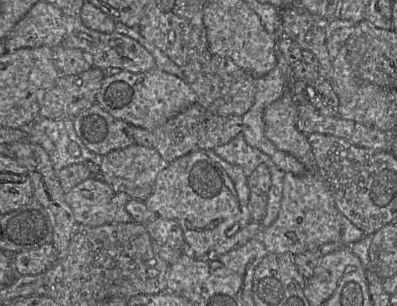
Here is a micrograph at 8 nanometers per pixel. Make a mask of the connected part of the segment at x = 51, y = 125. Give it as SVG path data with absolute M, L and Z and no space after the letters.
M39 117L34 122L20 127L20 129L28 134L29 142L37 143L46 150L56 173L72 164L97 162L98 158L101 157L90 150L87 159L81 155L78 157L71 156L67 148L73 140L70 139L62 119Z

